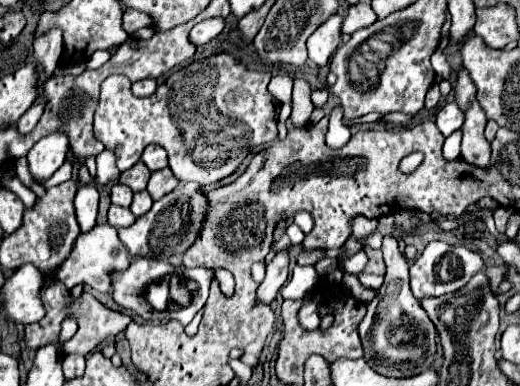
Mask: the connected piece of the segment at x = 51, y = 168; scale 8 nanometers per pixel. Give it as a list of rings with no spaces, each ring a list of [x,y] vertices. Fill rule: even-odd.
[[[57,131],[53,135],[45,135],[43,139],[39,139],[27,155],[33,179],[35,181],[49,179],[65,163],[67,151],[69,151],[67,133]]]

